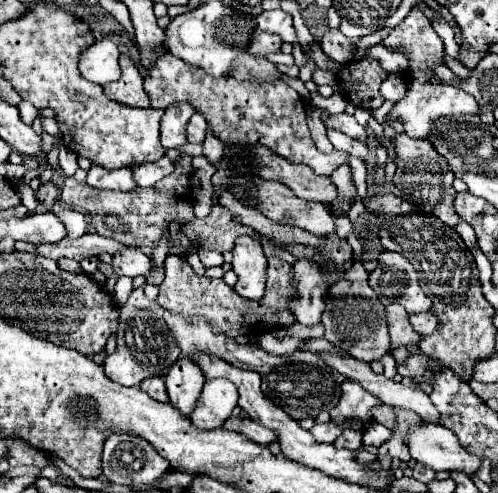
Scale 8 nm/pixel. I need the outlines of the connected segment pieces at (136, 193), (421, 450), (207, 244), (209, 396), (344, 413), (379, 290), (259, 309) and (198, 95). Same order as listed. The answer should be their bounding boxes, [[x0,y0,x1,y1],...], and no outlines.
[[61,154,195,244],[407,424,481,476],[181,204,257,252],[191,378,237,430],[331,380,383,428],[369,250,433,314],[157,256,295,338],[145,54,349,174]]

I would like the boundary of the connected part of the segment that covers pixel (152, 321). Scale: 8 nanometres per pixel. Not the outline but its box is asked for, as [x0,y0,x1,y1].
[103,288,181,386]

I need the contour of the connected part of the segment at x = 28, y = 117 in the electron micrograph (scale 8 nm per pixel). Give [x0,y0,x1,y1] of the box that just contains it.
[17,102,39,124]

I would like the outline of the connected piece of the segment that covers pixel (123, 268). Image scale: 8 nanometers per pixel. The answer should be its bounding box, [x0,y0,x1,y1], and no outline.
[113,250,153,276]

